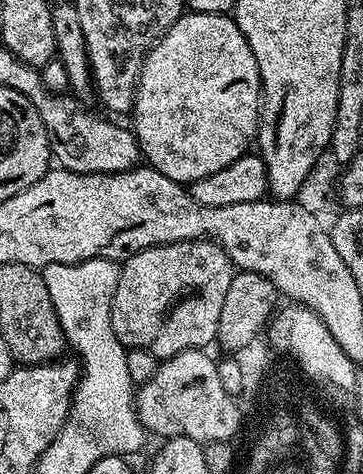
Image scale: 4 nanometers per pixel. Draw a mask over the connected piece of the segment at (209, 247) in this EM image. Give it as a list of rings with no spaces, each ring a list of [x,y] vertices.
[[[178,241],[137,251],[137,255],[127,258],[120,266],[118,289],[110,309],[114,334],[124,348],[147,350],[159,360],[167,360],[185,350],[208,348],[215,341],[222,304],[234,274],[229,255],[225,255],[216,241]]]

